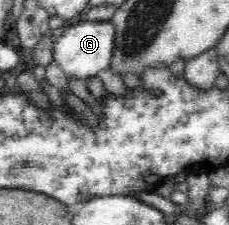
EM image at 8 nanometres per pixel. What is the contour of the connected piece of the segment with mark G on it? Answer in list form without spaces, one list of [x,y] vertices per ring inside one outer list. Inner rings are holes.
[[[111,20],[82,21],[67,28],[63,35],[56,39],[53,47],[53,60],[65,77],[74,77],[86,81],[88,77],[95,77],[100,71],[110,67],[112,51],[114,49],[115,28]]]

